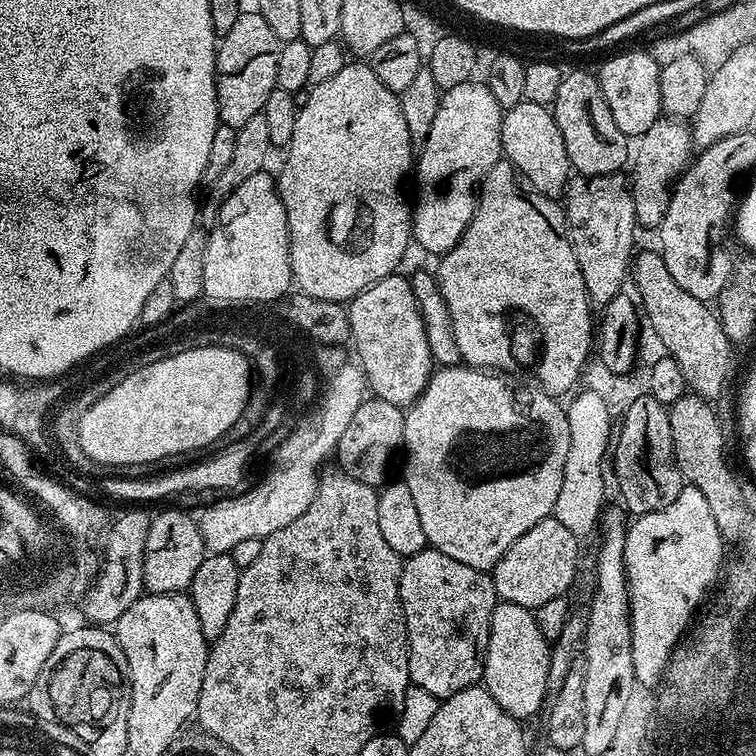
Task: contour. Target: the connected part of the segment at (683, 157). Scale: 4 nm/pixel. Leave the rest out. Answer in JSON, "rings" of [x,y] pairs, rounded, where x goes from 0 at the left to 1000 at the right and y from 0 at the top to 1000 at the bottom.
{"rings":[[[874,156],[845,180],[839,196],[839,210],[835,213],[836,233],[833,247],[839,262],[839,283],[841,295],[848,303],[872,303],[877,288],[881,287],[882,274],[886,270],[892,239],[913,216],[917,202],[915,171],[909,163],[893,156]]]}

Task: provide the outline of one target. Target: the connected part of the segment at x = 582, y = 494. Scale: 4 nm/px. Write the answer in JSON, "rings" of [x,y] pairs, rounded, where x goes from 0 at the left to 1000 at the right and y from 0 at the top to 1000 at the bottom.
{"rings":[[[772,519],[769,524],[761,524],[758,522],[749,534],[757,594],[749,606],[743,648],[738,653],[733,687],[743,690],[743,696],[762,705],[763,710],[772,712],[772,708],[787,693],[790,697],[796,683],[796,673],[800,671],[798,608],[799,602],[802,602],[802,608],[807,598],[807,583],[812,577],[812,556],[810,561],[804,534],[796,525],[787,524],[783,519]]]}

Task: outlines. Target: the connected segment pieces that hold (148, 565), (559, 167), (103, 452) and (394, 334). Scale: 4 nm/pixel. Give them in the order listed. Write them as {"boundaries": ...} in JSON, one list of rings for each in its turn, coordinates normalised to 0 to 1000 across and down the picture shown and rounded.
{"boundaries":[[[[212,677],[200,684],[196,694],[196,722],[190,738],[190,775],[197,784],[247,784],[257,770],[262,749],[272,731],[265,694],[243,677]]],[[[693,131],[685,140],[671,144],[661,155],[661,193],[665,210],[673,212],[681,220],[705,255],[731,262],[747,258],[754,237],[749,188],[743,188],[743,172],[738,172],[738,161],[731,156],[726,139]]],[[[291,452],[249,462],[230,472],[214,474],[157,505],[146,521],[126,532],[108,548],[102,571],[107,593],[123,615],[192,614],[225,601],[241,601],[258,593],[274,593],[295,583],[317,550],[324,549],[329,520],[336,513],[331,478],[311,460],[295,460]]],[[[529,364],[505,368],[467,394],[458,407],[458,430],[464,439],[464,454],[471,454],[470,475],[481,489],[491,522],[517,534],[538,537],[546,534],[566,509],[574,478],[558,415],[545,388],[544,369]]]]}

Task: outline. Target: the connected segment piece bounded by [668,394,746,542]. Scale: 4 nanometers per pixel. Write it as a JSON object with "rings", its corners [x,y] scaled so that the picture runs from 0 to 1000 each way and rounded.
{"rings":[[[919,521],[897,526],[884,540],[892,606],[899,628],[911,642],[929,648],[939,664],[939,675],[943,676],[944,690],[950,690],[954,709],[963,717],[978,716],[987,698],[984,651],[958,604],[958,566],[942,540],[946,538],[938,530]]]}

